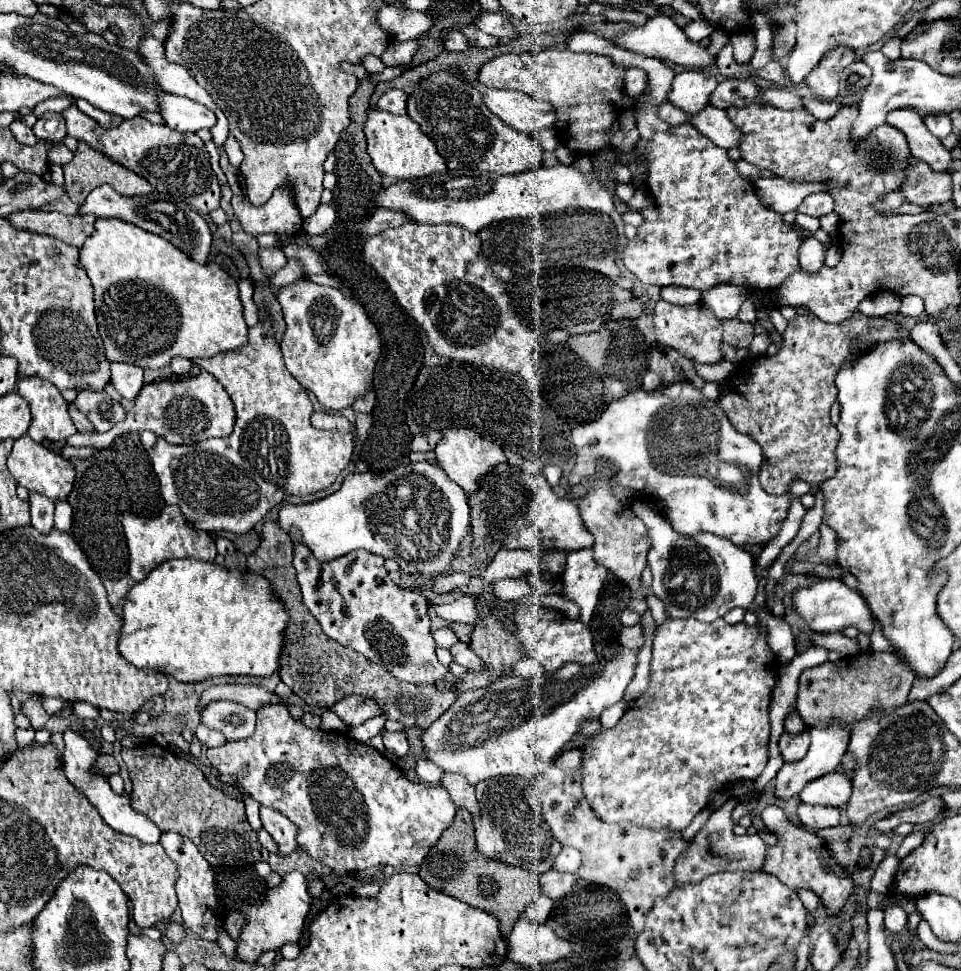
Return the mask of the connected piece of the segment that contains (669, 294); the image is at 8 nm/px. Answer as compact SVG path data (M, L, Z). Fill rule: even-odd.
M664 286L660 290L660 298L678 306L688 306L688 304L700 302L700 292L684 286Z

